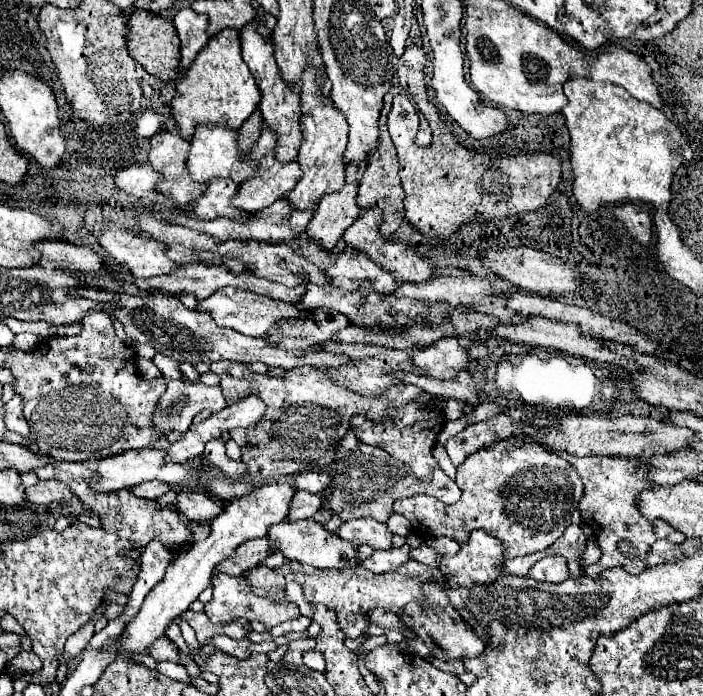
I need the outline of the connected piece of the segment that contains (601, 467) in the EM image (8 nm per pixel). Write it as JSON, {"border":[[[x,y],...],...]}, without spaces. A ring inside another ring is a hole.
{"border":[[[560,452],[560,458],[564,458],[572,468],[576,468],[576,472],[580,474],[582,482],[584,482],[584,496],[578,504],[578,510],[582,514],[582,520],[592,528],[596,542],[602,550],[602,558],[586,568],[586,576],[590,578],[600,578],[600,574],[608,568],[616,568],[616,566],[624,566],[628,572],[638,574],[640,570],[646,568],[646,552],[650,550],[650,546],[654,544],[654,540],[666,538],[674,544],[684,542],[684,536],[678,530],[672,530],[672,526],[668,526],[664,520],[656,520],[656,522],[648,522],[640,510],[636,508],[636,494],[640,494],[642,490],[650,488],[652,482],[646,476],[646,468],[644,466],[636,466],[632,460],[628,458],[612,458],[612,456],[570,456],[568,452]],[[620,542],[626,542],[630,546],[634,546],[638,560],[632,560],[628,556],[624,556],[618,548]]]}

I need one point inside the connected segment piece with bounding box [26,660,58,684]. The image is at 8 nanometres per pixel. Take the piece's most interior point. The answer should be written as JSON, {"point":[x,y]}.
{"point":[48,673]}

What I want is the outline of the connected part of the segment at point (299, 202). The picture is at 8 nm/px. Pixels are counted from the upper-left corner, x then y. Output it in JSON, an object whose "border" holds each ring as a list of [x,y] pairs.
{"border":[[[304,70],[302,86],[300,86],[300,102],[302,102],[302,116],[300,116],[300,128],[302,128],[302,146],[298,150],[296,162],[300,164],[302,178],[296,182],[296,186],[286,194],[286,200],[296,210],[308,210],[314,204],[320,202],[322,196],[332,194],[344,186],[344,162],[342,152],[346,148],[348,140],[348,124],[340,110],[334,108],[332,100],[326,94],[318,94],[318,86],[314,80],[316,72]]]}

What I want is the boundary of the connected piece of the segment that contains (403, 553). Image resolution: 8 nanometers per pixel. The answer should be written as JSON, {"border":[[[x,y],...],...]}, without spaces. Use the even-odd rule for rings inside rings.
{"border":[[[402,546],[402,548],[392,548],[392,550],[374,550],[374,554],[364,560],[364,568],[368,568],[374,574],[384,574],[390,570],[396,570],[398,566],[402,566],[406,560],[410,560],[410,546]]]}

